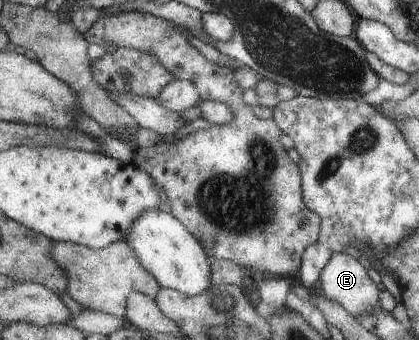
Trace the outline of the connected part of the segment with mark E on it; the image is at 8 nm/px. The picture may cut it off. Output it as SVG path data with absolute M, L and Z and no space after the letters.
M334 253L332 259L324 272L322 278L317 284L317 290L320 294L330 301L340 303L352 317L360 319L360 315L364 317L366 313L372 313L374 309L380 307L380 287L374 283L374 279L368 275L366 267L352 255L348 253Z

